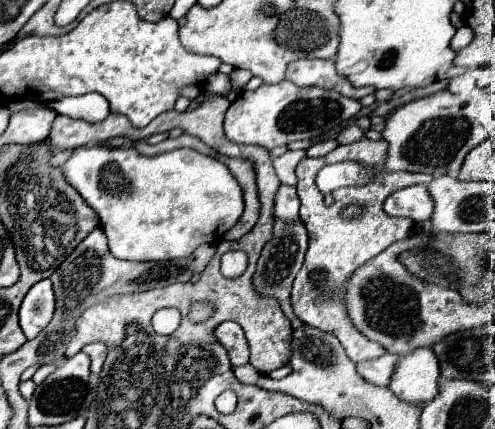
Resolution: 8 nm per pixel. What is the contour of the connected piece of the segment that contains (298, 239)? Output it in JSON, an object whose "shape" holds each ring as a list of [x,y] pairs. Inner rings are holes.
{"shape":[[[275,219],[275,233],[273,233],[273,239],[263,247],[263,253],[259,257],[259,263],[257,263],[257,271],[253,275],[253,283],[255,283],[255,289],[259,293],[267,293],[267,295],[273,295],[273,297],[279,297],[281,299],[281,309],[283,313],[293,321],[293,323],[301,323],[297,319],[297,315],[293,313],[293,307],[291,307],[291,285],[293,285],[293,279],[295,275],[299,273],[301,265],[303,265],[303,257],[305,257],[305,251],[307,251],[307,229],[303,223],[295,221],[295,223],[285,223],[281,219]]]}

